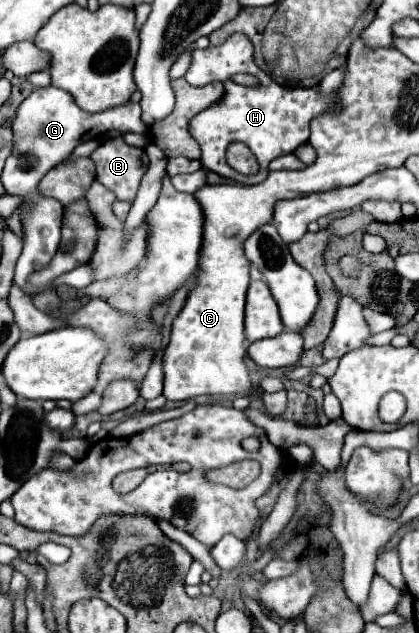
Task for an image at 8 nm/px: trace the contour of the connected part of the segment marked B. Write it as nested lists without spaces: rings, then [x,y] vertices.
[[[116,137],[104,141],[90,159],[96,165],[96,179],[114,191],[120,201],[132,203],[148,167],[146,151],[130,147],[122,137]]]

